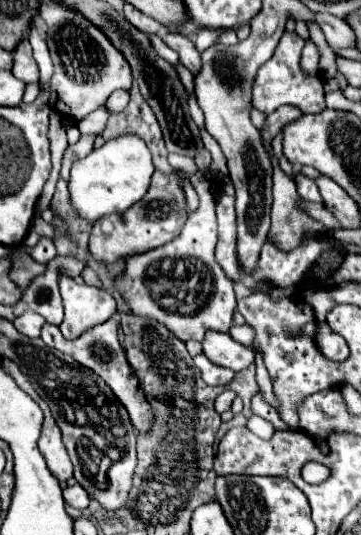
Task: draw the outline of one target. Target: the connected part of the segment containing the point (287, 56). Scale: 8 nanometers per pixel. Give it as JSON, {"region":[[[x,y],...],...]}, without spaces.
{"region":[[[283,32],[273,56],[259,68],[253,84],[253,106],[263,114],[271,114],[283,104],[293,104],[301,108],[305,114],[317,114],[325,108],[325,90],[321,74],[307,74],[301,68],[301,50],[303,38],[297,32]]]}

